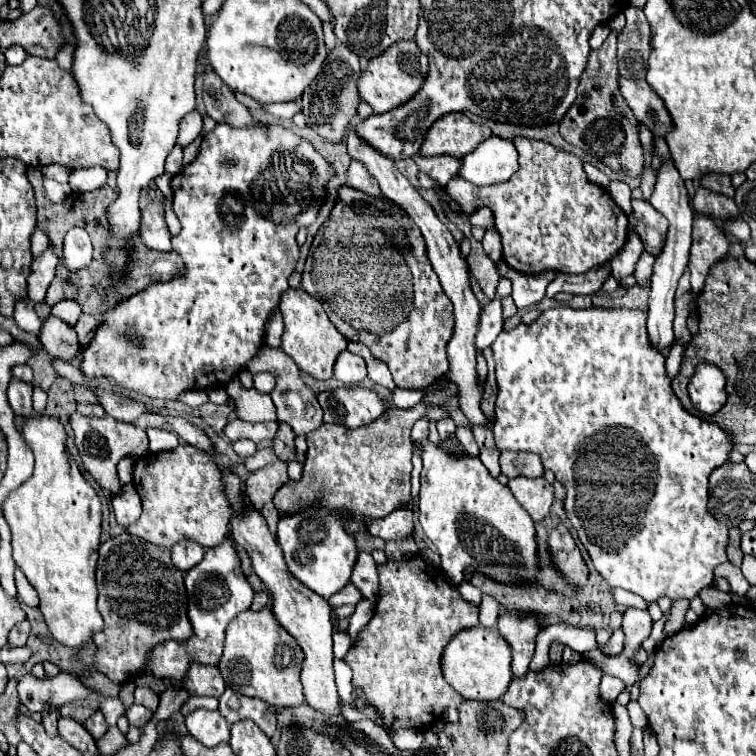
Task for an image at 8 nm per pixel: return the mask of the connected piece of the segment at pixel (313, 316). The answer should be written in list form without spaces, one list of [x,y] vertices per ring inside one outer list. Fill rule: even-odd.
[[[303,288],[299,290],[287,290],[283,292],[279,310],[285,320],[285,332],[283,332],[283,344],[281,350],[289,354],[301,372],[317,378],[317,380],[329,380],[333,376],[333,364],[337,356],[347,348],[347,338],[339,334],[339,330],[331,324],[327,318],[323,306],[319,300],[309,296]]]

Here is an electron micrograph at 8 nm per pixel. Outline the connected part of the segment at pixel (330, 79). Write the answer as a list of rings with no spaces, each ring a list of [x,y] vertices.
[[[337,40],[335,48],[329,50],[321,72],[303,92],[301,106],[303,106],[303,114],[307,118],[307,126],[311,130],[315,130],[317,134],[321,134],[323,138],[327,138],[329,142],[341,142],[347,132],[347,126],[355,118],[357,106],[361,102],[359,92],[357,92],[359,74],[361,74],[361,70],[359,70],[357,54],[351,52],[347,46],[343,46],[343,42]]]

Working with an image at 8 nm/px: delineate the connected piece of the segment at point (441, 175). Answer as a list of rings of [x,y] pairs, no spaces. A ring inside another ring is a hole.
[[[417,154],[413,158],[421,172],[425,172],[427,176],[431,176],[433,180],[437,180],[441,186],[447,186],[447,182],[457,176],[459,168],[461,168],[461,160],[459,158],[451,158],[447,154],[441,154],[441,156],[431,156],[431,158],[425,158],[421,154]]]

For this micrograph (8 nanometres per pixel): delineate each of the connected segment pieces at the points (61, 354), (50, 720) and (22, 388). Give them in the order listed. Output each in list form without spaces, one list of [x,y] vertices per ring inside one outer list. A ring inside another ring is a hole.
[[[49,316],[43,322],[39,342],[53,358],[61,358],[61,360],[71,360],[81,350],[75,330],[67,322],[55,316]]]
[[[55,706],[45,708],[41,714],[43,714],[43,726],[45,726],[47,734],[50,736],[56,736],[58,734],[57,716],[59,716],[59,712],[55,710]]]
[[[11,378],[7,396],[9,396],[9,404],[11,404],[11,408],[13,408],[15,414],[19,414],[23,418],[29,418],[33,414],[31,392],[33,392],[31,384],[27,384],[27,382],[19,380],[19,378]]]

